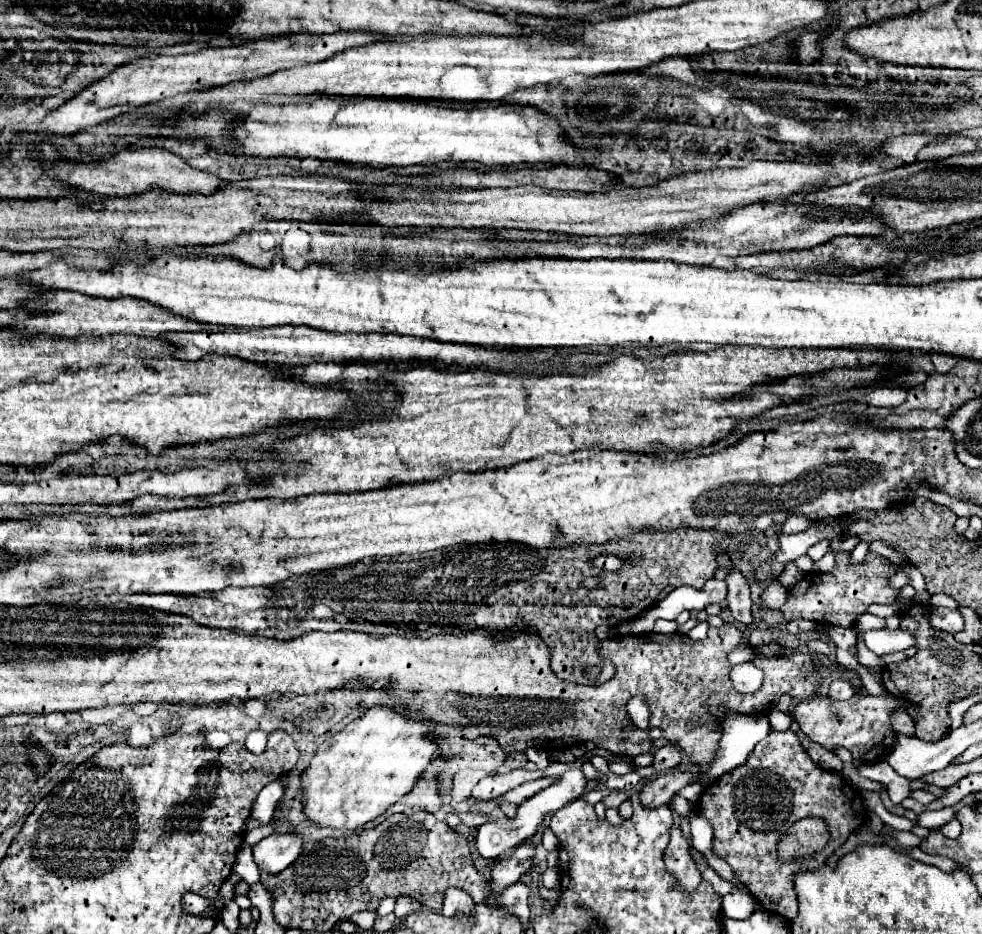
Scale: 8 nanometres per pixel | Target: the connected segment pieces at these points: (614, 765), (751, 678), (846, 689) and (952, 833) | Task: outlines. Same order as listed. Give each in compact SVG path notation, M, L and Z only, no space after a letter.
M618 755L618 757L612 757L610 761L610 769L616 773L616 775L624 775L630 771L632 767L632 757L630 755Z
M754 663L734 665L730 671L730 681L738 693L754 693L762 685L762 671Z
M836 679L828 687L828 697L830 699L850 699L852 695L854 695L854 687L844 679Z
M952 819L944 827L940 827L940 833L944 833L944 837L948 837L948 839L956 839L960 835L960 831L962 831L962 827L960 827L958 819Z

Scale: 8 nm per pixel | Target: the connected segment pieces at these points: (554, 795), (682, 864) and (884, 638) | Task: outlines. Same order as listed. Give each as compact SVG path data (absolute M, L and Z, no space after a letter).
M568 771L560 777L558 783L550 785L548 789L536 793L534 797L526 799L520 807L518 807L518 813L516 813L516 819L502 819L502 821L492 821L492 823L484 823L482 827L478 827L478 837L476 837L476 847L478 847L478 853L484 857L484 859L498 859L500 855L504 855L508 849L516 847L518 843L522 843L524 839L532 837L540 823L544 821L546 815L558 811L562 805L566 805L568 801L572 799L580 799L584 795L584 787L586 787L586 777L582 771Z
M672 827L670 831L670 843L666 847L664 863L666 863L666 869L672 873L672 877L684 891L694 893L696 887L702 883L702 877L690 855L690 843L682 835L680 827Z
M866 631L864 633L864 643L866 647L876 653L876 655L886 655L886 653L894 653L894 651L904 651L906 647L914 645L914 639L908 631Z

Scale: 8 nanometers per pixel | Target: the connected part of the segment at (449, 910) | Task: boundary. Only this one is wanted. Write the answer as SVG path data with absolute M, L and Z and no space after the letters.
M450 887L444 895L444 903L442 903L442 915L450 917L454 913L462 913L462 911L470 911L474 907L474 901L472 897L462 891L462 889L454 889Z

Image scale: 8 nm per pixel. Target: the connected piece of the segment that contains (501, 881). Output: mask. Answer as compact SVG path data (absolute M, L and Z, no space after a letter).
M518 845L510 851L510 857L502 857L496 861L490 873L490 889L492 893L502 893L530 869L534 859L534 845Z

